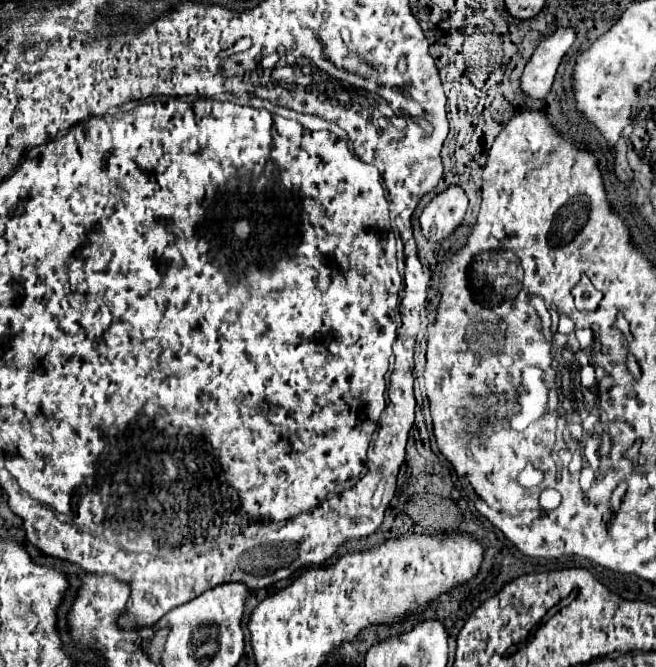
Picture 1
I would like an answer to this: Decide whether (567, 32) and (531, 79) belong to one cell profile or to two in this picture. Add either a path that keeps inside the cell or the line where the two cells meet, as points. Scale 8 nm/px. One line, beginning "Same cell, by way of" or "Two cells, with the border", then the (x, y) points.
Same cell, by way of (542, 71), (530, 77)

